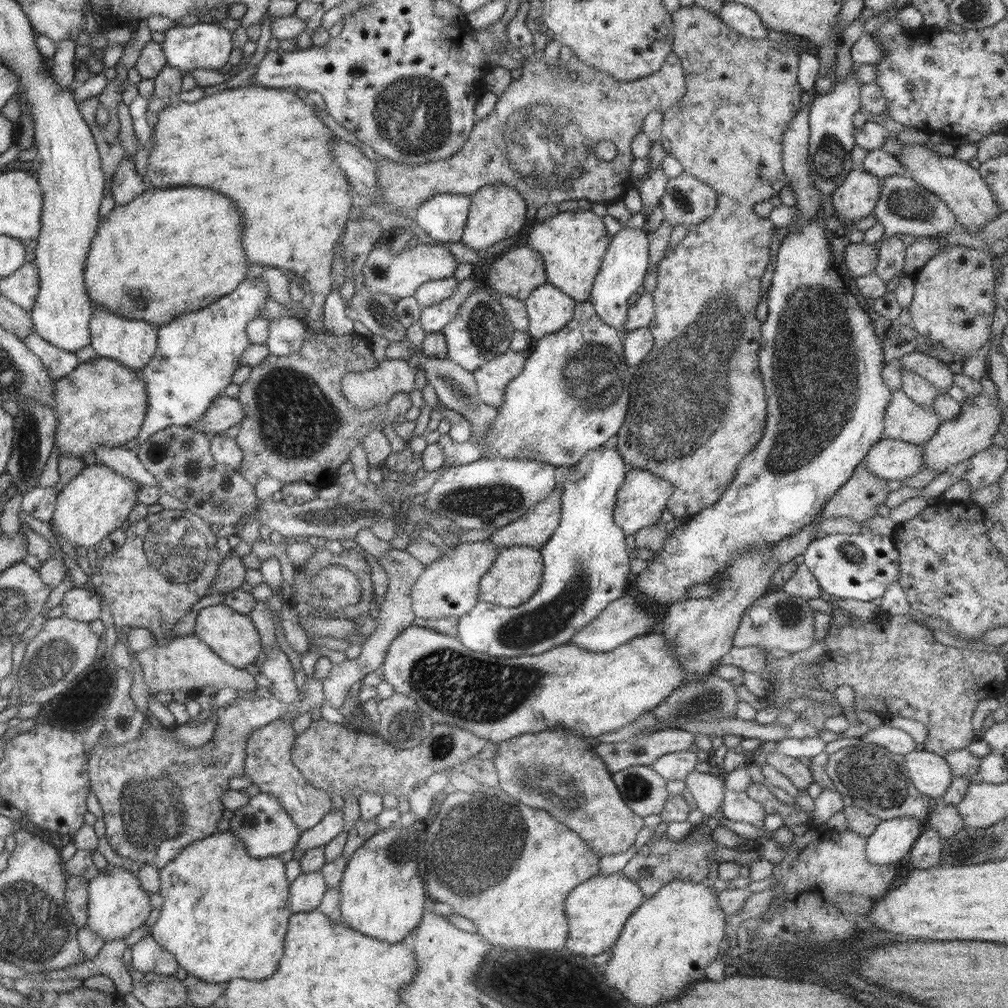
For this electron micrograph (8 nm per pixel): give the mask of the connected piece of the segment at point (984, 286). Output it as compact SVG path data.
M948 245L930 257L930 260L927 260L927 263L913 276L915 289L909 313L914 330L918 334L942 344L950 352L950 356L964 356L965 360L976 356L977 351L990 338L996 308L994 302L996 272L990 252L972 249L965 245Z

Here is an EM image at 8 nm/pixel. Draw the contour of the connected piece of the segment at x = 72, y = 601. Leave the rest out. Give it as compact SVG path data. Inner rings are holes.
M91 586L72 587L63 596L61 603L63 615L78 622L92 622L102 614L102 602Z

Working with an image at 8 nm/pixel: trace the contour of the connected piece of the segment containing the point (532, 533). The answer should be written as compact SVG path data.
M561 475L552 492L506 526L497 528L488 538L498 548L528 545L540 550L554 534L561 518L563 484Z

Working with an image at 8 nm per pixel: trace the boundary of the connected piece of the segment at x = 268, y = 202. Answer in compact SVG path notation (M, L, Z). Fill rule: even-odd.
M249 85L248 87L238 87L233 89L225 89L220 93L203 97L195 103L176 101L172 105L164 106L157 113L156 127L153 130L153 147L149 150L146 182L150 182L154 188L172 188L176 186L204 186L204 188L212 188L218 190L220 194L232 198L238 206L240 212L244 216L244 250L250 258L250 262L258 262L268 267L276 267L285 269L287 272L292 271L298 276L302 276L312 293L314 302L310 309L306 310L307 317L304 319L306 329L310 333L320 333L325 331L323 308L325 307L326 297L332 290L331 284L331 264L334 249L337 246L338 238L342 234L347 224L348 214L352 210L352 194L350 194L350 182L348 178L342 174L342 170L334 164L334 154L332 148L335 145L335 135L322 118L318 117L318 113L314 106L307 100L298 97L295 89L268 88L260 85Z

